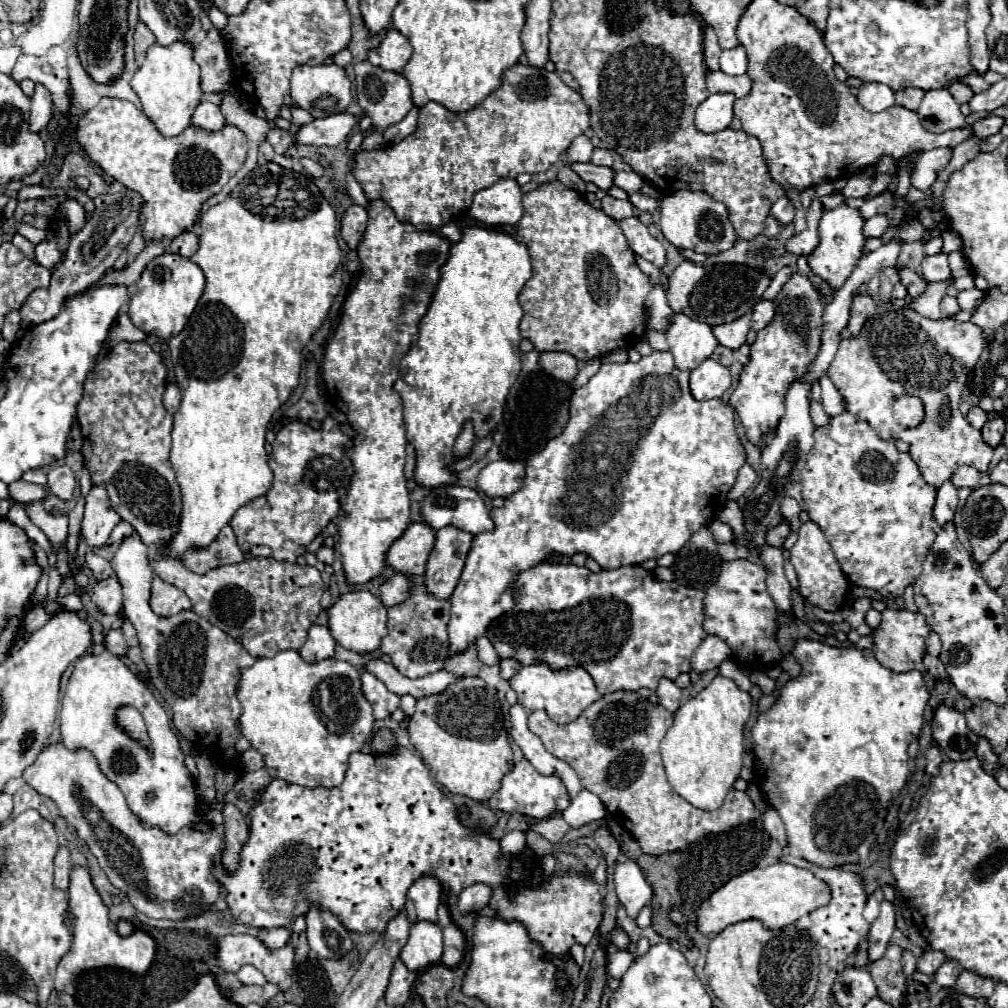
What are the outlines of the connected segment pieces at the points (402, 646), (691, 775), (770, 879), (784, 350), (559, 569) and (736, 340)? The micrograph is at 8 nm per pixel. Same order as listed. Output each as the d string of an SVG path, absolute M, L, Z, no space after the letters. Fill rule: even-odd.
M417 583L413 587L413 595L409 601L395 605L389 609L389 633L383 637L381 653L391 657L391 663L409 679L417 679L445 667L445 659L449 657L449 637L447 637L447 623L449 623L449 601L435 599L427 593L425 585Z
M721 675L675 711L675 721L661 741L661 757L671 787L691 805L707 811L723 805L743 765L743 729L749 715L751 695Z
M789 863L753 867L751 871L729 879L697 907L697 931L713 937L727 925L745 919L759 919L765 929L781 929L827 903L829 887L807 869L799 869Z
M793 273L789 281L783 285L779 295L773 299L775 317L773 321L757 333L755 343L751 345L749 363L743 365L739 383L729 397L729 405L737 411L741 425L745 427L747 439L765 447L767 435L777 427L781 415L785 413L785 393L789 385L801 381L815 361L821 347L821 327L823 327L823 311L825 301L815 291L809 277L801 273Z
M541 563L517 577L513 595L517 603L487 627L487 639L497 655L501 659L513 657L521 665L543 661L551 669L581 665L589 671L601 695L617 689L655 689L661 677L677 679L679 673L689 671L693 651L707 637L703 631L705 593L677 581L659 581L651 571L637 565L593 573L573 563Z
M743 315L737 321L714 326L713 333L721 345L725 345L729 349L739 349L745 343L749 323L751 323L751 317Z

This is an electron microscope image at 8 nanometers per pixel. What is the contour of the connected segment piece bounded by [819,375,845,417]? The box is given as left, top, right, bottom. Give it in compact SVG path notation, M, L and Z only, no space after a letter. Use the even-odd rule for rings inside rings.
M827 375L823 379L819 379L819 381L821 381L821 387L823 387L823 399L821 399L821 403L825 407L825 413L829 417L841 415L845 411L845 399L841 397L841 393L835 389L835 385L831 383L831 379Z

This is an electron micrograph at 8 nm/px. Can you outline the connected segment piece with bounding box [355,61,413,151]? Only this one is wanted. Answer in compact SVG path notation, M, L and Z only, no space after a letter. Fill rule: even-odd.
M361 61L361 63L355 63L355 93L357 93L357 101L359 101L361 109L373 119L373 127L375 127L375 133L363 139L361 149L363 151L379 149L381 143L385 143L383 141L383 131L389 125L399 123L409 113L409 109L413 107L409 83L401 73L385 71L385 69L381 69L381 67L377 67L369 61ZM361 89L367 89L367 91L361 91Z

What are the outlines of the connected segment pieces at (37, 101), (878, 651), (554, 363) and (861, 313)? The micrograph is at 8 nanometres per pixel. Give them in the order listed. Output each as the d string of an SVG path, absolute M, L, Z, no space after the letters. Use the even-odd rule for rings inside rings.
M37 85L35 95L31 97L31 121L29 121L29 129L33 133L39 133L47 127L47 123L51 121L53 115L53 101L49 97L49 91L43 85Z
M885 609L883 611L883 619L879 623L877 629L873 629L873 655L875 659L891 669L891 671L913 671L917 667L917 663L923 659L925 655L925 639L931 633L925 617L921 617L921 613L911 613L907 609Z
M543 351L539 355L539 365L543 371L561 381L573 381L577 377L577 359L571 353Z
M857 295L853 299L853 305L851 305L851 319L849 319L849 325L847 329L851 331L851 335L857 335L863 327L863 323L875 313L875 303L873 299L869 297L863 297L863 295Z

